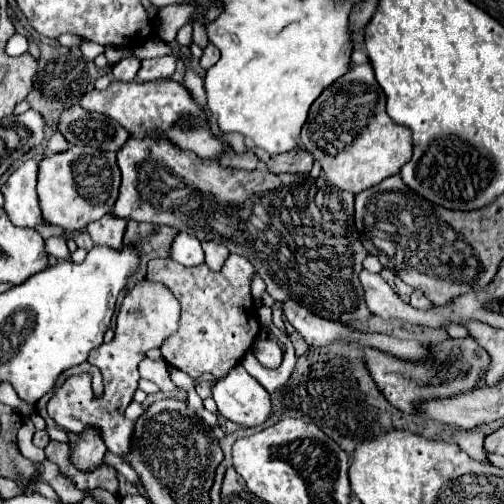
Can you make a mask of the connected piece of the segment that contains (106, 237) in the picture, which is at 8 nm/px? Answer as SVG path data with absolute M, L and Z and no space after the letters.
M107 214L101 220L91 222L87 226L87 232L91 234L93 244L103 244L103 246L109 246L109 248L123 248L121 240L123 240L125 226L127 226L127 220Z

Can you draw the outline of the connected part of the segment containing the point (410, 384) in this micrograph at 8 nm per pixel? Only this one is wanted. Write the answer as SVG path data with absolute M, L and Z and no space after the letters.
M447 338L443 342L435 342L427 348L427 356L423 360L401 360L397 356L387 356L377 348L367 348L365 360L373 380L379 384L379 390L395 404L395 408L417 414L419 402L423 400L437 400L463 394L479 384L485 378L489 368L489 354L471 338Z

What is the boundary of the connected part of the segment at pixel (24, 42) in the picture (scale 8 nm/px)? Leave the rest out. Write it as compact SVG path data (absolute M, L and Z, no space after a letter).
M23 34L11 36L11 40L7 42L7 54L9 56L21 56L25 52L29 52L29 40Z

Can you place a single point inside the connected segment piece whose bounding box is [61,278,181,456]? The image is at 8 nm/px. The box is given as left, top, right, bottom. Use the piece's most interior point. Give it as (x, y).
(150, 313)

